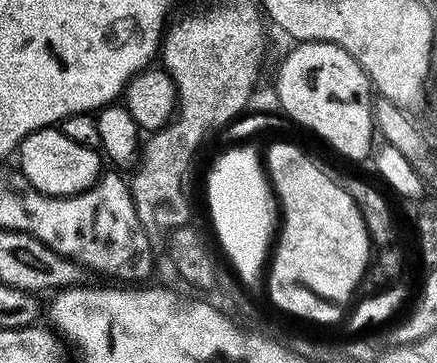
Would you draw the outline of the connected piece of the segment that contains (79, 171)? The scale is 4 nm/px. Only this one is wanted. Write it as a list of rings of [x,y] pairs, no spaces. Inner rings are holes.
[[[58,126],[42,127],[20,141],[17,148],[17,156],[19,155],[17,169],[27,178],[31,188],[43,195],[56,197],[79,195],[99,182],[105,171],[99,164],[100,152],[90,151],[91,149],[90,146],[71,140]]]

